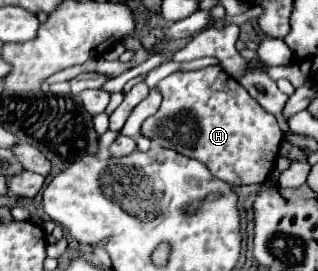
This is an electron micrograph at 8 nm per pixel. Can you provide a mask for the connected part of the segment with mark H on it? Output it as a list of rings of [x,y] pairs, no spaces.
[[[220,66],[170,74],[158,84],[158,90],[164,96],[162,106],[142,124],[150,140],[204,162],[216,178],[232,186],[260,184],[270,176],[284,135],[275,116],[258,106]]]

